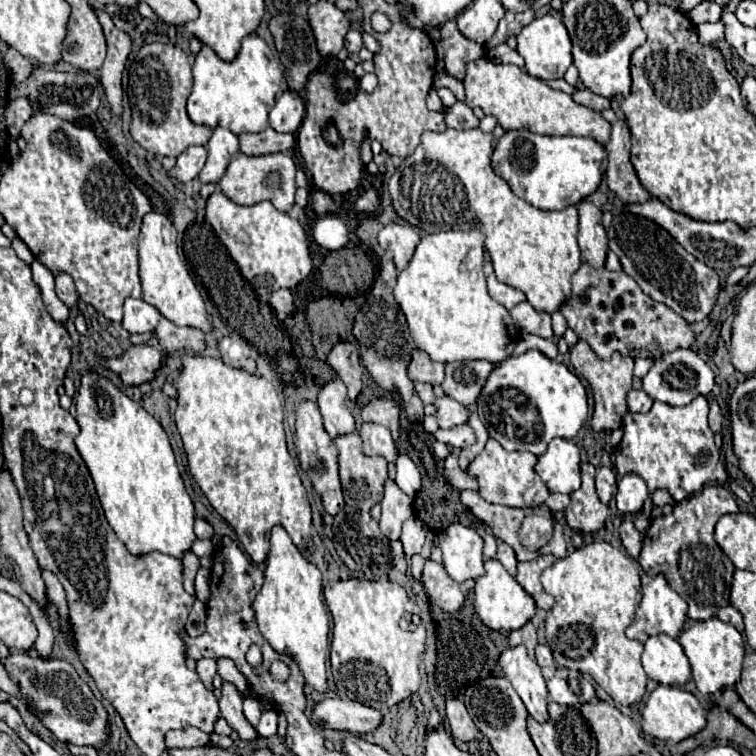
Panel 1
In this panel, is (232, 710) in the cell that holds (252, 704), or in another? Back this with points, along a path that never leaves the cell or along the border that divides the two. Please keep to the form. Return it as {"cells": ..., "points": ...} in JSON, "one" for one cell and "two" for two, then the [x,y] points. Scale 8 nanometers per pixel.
{"cells":"two","points":[[244,697],[244,715],[246,716],[246,719],[249,721],[249,724],[253,725],[256,728]]}

